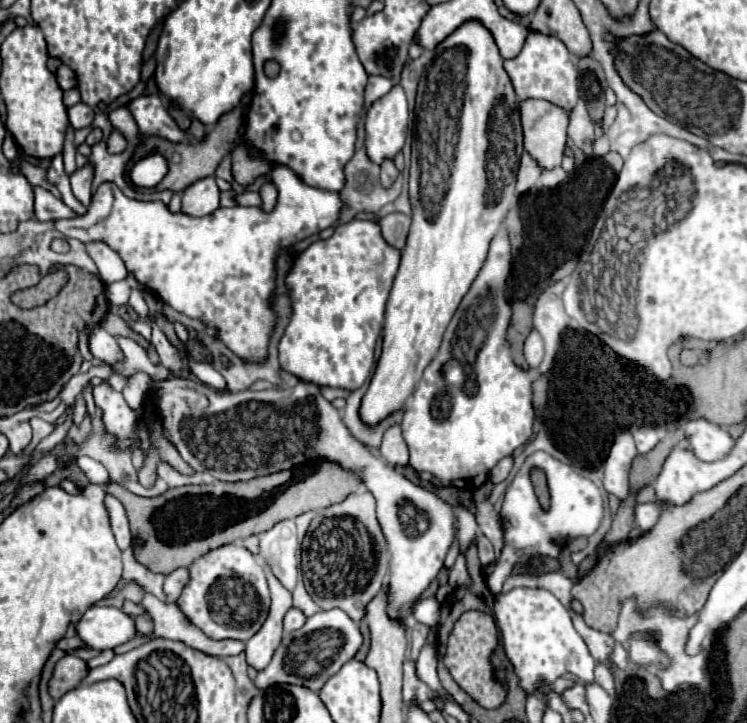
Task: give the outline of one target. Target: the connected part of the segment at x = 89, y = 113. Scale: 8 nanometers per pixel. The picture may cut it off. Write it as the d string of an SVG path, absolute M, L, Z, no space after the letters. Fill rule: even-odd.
M78 102L78 104L74 104L72 108L68 108L68 118L70 118L70 124L72 124L74 130L86 128L86 126L90 126L92 120L94 120L94 110L92 110L90 106Z

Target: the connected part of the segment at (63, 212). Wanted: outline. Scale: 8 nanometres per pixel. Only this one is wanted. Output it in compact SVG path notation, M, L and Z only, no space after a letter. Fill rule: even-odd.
M40 186L34 188L34 212L40 222L78 216L76 212L70 212L70 208L66 208L66 204L60 198L56 198L52 192L48 192L46 188L40 188Z

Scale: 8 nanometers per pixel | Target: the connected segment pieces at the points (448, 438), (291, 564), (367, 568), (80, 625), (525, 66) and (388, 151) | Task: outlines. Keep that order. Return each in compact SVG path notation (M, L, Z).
M502 232L492 240L484 268L474 280L470 292L462 298L454 318L446 328L440 350L426 366L422 380L406 402L402 418L402 436L410 450L410 466L416 472L430 472L444 486L456 486L468 492L478 490L488 480L488 472L502 458L510 456L516 448L526 444L532 436L532 384L538 378L538 372L532 368L522 370L520 366L516 366L506 342L506 328L512 314L510 304L504 296L506 280L510 276L510 264L510 242L508 236Z
M282 520L274 528L260 534L260 552L262 558L272 566L272 572L278 580L294 590L298 580L298 556L300 542L296 536L294 520Z
M370 492L350 494L344 502L316 512L302 542L302 572L308 594L322 610L340 608L352 620L360 620L364 616L364 606L380 592L388 574L386 540L376 520L376 502Z
M92 606L76 622L76 632L86 646L106 650L134 638L136 628L132 618L122 610L108 606Z
M530 30L522 52L518 56L514 56L514 60L506 60L504 68L510 74L516 96L520 100L542 98L542 100L548 100L556 106L566 108L566 110L572 110L576 106L576 100L578 100L578 72L576 72L576 66L570 60L568 48L558 38Z
M400 84L376 100L366 112L366 154L374 164L394 160L408 134L408 104Z

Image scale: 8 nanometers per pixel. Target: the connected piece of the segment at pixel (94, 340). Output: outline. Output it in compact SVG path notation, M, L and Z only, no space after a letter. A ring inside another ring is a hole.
M94 326L90 332L90 352L110 366L124 362L124 352L120 350L116 338L110 336L102 326Z

